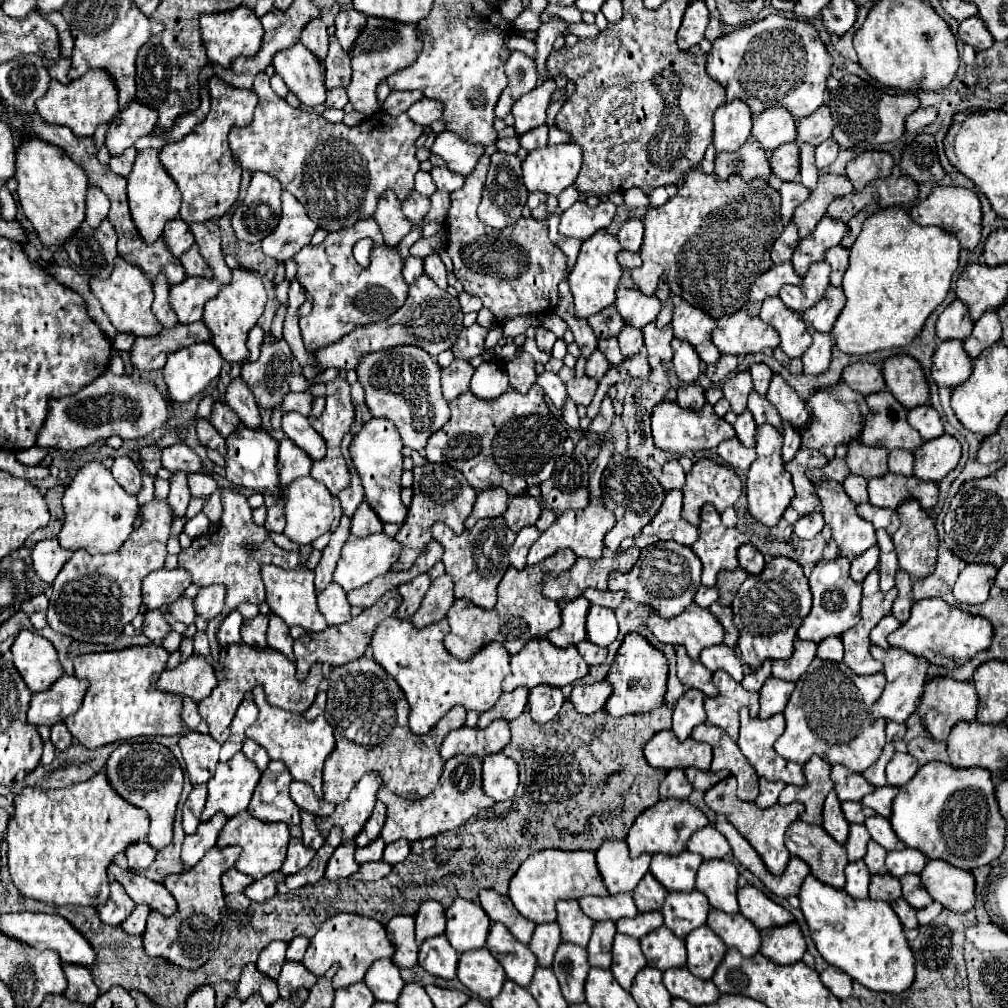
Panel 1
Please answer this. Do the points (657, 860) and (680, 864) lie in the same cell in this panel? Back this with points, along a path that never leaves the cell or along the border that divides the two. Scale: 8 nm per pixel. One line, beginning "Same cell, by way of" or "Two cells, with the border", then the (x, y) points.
Same cell, by way of (681, 872)

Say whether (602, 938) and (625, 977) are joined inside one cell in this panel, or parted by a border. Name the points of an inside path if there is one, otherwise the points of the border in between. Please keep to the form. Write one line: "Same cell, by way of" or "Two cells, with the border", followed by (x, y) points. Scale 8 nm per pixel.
Two cells, with the border (610, 969), (611, 962), (613, 959), (612, 947), (614, 937), (616, 936), (617, 932)

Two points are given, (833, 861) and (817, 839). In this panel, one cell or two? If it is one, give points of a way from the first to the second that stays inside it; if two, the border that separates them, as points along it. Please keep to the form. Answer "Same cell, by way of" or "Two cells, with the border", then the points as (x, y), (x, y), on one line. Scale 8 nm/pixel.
Same cell, by way of (826, 850)

